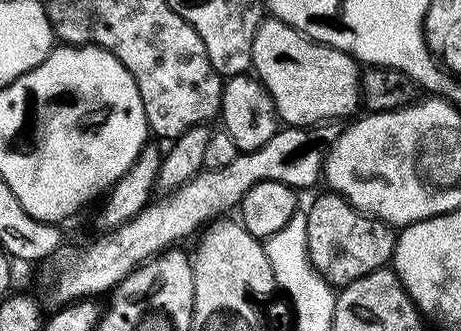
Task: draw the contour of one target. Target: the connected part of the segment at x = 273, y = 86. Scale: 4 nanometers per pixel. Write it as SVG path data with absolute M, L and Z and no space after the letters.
M274 17L264 18L253 39L254 74L273 97L280 120L288 127L314 128L322 119L343 119L360 110L360 64L351 55L308 39Z

